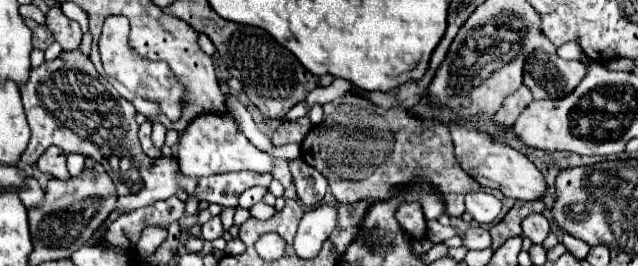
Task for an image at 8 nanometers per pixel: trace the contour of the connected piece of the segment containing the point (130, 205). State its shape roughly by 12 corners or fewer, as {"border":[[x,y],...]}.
{"border":[[82,51],[30,69],[22,161],[104,165],[116,211],[176,195],[236,207],[272,173],[188,177],[150,159],[136,109]]}

